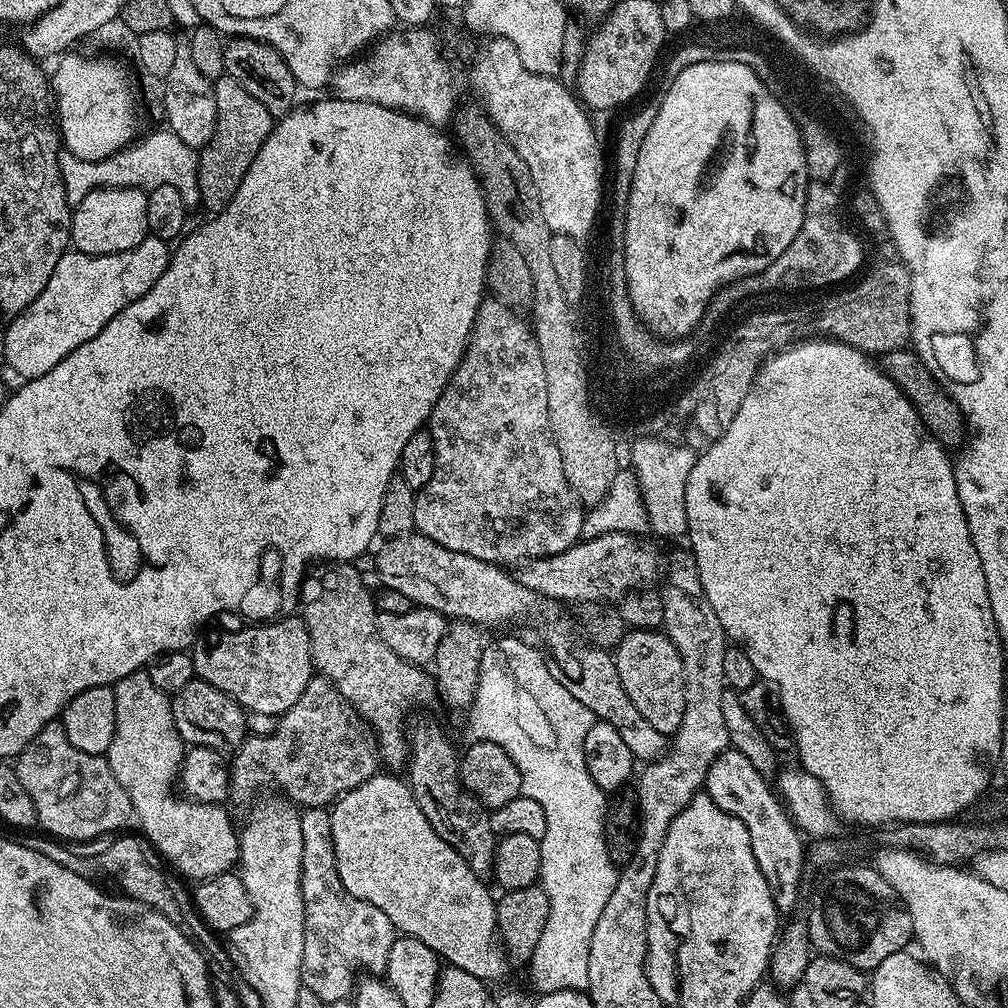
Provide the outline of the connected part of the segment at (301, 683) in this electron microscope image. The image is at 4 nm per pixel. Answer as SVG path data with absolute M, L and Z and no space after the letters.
M288 614L271 622L260 622L255 626L244 627L248 628L240 628L237 632L216 632L205 640L204 637L197 639L190 649L196 676L210 682L210 686L222 690L227 696L234 697L241 708L279 718L290 710L290 706L294 706L294 702L298 702L298 698L302 698L302 690L306 690L314 675L310 634L303 619L296 614Z

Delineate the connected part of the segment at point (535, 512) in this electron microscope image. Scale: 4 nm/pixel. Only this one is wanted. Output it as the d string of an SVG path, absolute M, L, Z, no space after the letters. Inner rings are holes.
M486 298L480 303L468 345L464 351L462 362L454 370L446 390L434 402L432 412L428 415L426 430L432 435L434 442L434 474L430 474L430 482L422 486L416 493L414 502L415 531L421 536L438 542L446 550L454 550L462 554L470 554L470 558L485 560L488 564L501 566L523 565L527 561L546 558L561 554L581 539L580 531L586 513L585 505L574 494L570 482L566 482L568 470L562 468L562 454L558 454L558 446L554 442L554 434L550 430L550 414L548 413L548 395L546 394L546 374L542 366L542 354L538 350L536 334L532 331L529 321L524 320L519 311L505 306L495 298Z

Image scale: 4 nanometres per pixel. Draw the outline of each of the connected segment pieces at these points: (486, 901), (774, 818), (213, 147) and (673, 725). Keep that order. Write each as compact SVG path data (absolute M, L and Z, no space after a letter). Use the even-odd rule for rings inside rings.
M383 774L371 776L369 780L362 782L362 786L345 792L343 796L339 797L331 805L330 830L334 838L334 854L336 855L336 865L338 866L338 878L342 878L342 886L346 886L346 890L354 898L358 898L370 906L378 906L378 910L382 910L382 914L386 914L386 918L390 918L390 922L395 926L397 933L418 938L418 942L426 942L426 946L430 946L430 950L434 950L441 961L447 962L451 967L458 970L466 970L466 974L474 974L474 978L485 982L502 979L508 972L510 961L504 951L504 945L498 939L496 900L494 896L488 893L488 888L484 885L485 881L481 877L476 876L470 866L466 866L464 859L449 844L442 842L442 838L438 838L434 826L430 826L430 822L426 822L426 814L422 814L412 789L408 787L407 783L401 777L400 780L396 777L399 775L384 775L388 776L383 776Z
M730 746L710 766L703 791L722 810L726 810L726 814L738 818L738 822L746 826L758 870L762 870L762 878L766 878L766 886L770 886L776 910L787 914L800 900L800 883L806 873L806 840L773 785L754 770L746 754Z
M223 75L214 84L214 102L216 103L216 125L212 140L199 153L198 190L200 204L208 207L212 214L223 208L238 194L238 186L242 186L242 178L246 178L246 170L250 170L250 162L262 150L262 142L272 133L274 118L258 98L253 98L234 78Z
M655 628L628 630L615 647L614 655L622 690L630 694L630 702L638 706L638 714L642 714L654 730L676 733L686 710L686 682L682 658L667 632Z

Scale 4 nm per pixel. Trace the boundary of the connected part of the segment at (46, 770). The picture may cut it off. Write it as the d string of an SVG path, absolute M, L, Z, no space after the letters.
M63 723L46 725L15 757L14 767L23 788L34 801L37 825L49 837L64 842L92 840L107 832L116 834L127 829L124 827L128 819L133 819L130 798L118 786L118 778L114 778L107 759L78 750L66 738Z

